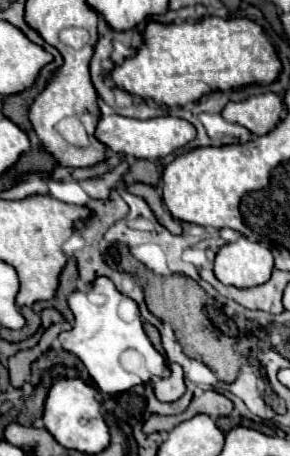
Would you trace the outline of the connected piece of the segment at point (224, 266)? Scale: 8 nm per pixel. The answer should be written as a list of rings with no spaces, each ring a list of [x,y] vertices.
[[[247,237],[223,245],[215,257],[215,277],[221,283],[239,289],[267,283],[273,267],[271,251]]]

